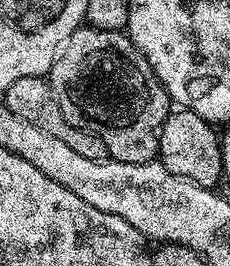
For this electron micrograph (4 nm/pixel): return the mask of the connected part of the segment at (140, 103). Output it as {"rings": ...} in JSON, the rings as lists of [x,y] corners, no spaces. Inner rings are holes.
{"rings":[[[91,27],[74,30],[57,52],[56,62],[48,70],[46,80],[52,84],[58,107],[62,107],[62,115],[66,115],[74,127],[82,127],[98,135],[98,139],[106,143],[111,160],[146,163],[159,158],[160,136],[170,112],[170,98],[164,84],[154,75],[150,63],[140,54],[138,47],[134,47],[127,32],[102,31]]]}

